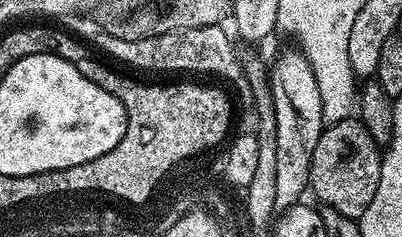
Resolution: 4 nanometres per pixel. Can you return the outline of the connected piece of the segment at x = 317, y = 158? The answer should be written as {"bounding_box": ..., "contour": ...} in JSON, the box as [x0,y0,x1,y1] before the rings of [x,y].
{"bounding_box":[309,118,382,220],"contour":[[[341,118],[336,124],[326,125],[321,138],[317,138],[309,168],[310,191],[315,191],[320,205],[337,210],[337,214],[345,214],[350,220],[358,220],[365,214],[369,202],[373,202],[373,194],[377,194],[382,165],[380,145],[376,144],[362,120]]]}

